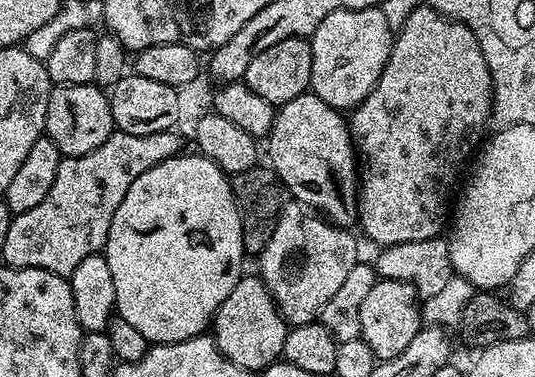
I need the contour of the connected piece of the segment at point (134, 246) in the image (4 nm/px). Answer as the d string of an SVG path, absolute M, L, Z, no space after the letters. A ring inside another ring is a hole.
M182 154L167 158L163 162L151 166L151 170L147 170L147 174L139 174L139 178L135 178L135 182L131 182L131 190L127 190L127 194L123 194L123 202L119 202L119 210L115 210L115 218L111 218L111 230L103 249L107 266L111 266L111 274L115 278L116 315L131 322L131 326L135 326L135 330L139 330L139 334L143 334L143 338L150 345L174 344L175 342L183 342L187 338L202 335L212 325L213 316L216 314L218 306L223 302L223 298L227 298L227 294L231 294L231 290L235 290L235 286L241 281L243 275L241 263L246 263L247 260L243 250L241 219L237 203L233 197L230 177L206 156L192 155Z

